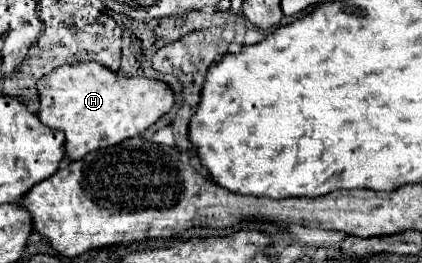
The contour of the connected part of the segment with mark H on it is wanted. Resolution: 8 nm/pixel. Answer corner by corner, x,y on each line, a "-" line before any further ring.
98,61
78,63
78,65
62,65
56,67
52,73
38,81
38,95
40,95
40,121
52,129
62,129
66,135
66,155
70,159
82,159
86,153
102,147
116,145
118,141
138,137
150,125
154,125
164,113
174,107
174,91
168,83
146,79
146,77
118,77
106,65

